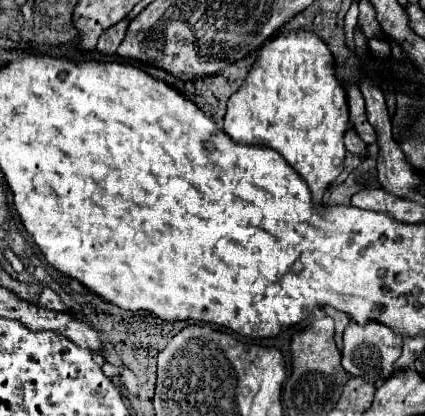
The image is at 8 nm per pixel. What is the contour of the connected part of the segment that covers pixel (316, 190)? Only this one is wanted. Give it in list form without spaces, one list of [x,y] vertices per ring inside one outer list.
[[[285,30],[273,40],[265,42],[259,56],[247,74],[241,88],[229,98],[225,114],[225,132],[241,144],[263,144],[269,146],[293,166],[313,192],[313,202],[321,204],[327,186],[343,172],[345,146],[343,134],[349,128],[349,106],[347,94],[333,70],[333,56],[327,44],[313,32],[305,30]]]

